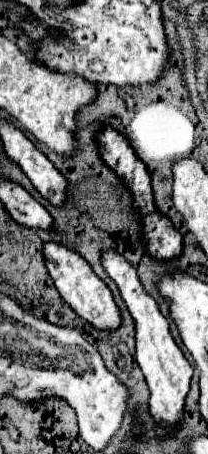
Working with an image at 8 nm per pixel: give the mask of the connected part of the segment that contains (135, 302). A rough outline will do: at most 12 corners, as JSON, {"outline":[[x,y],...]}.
{"outline":[[114,251],[104,269],[136,321],[136,361],[156,435],[182,419],[192,365],[134,267]]}

